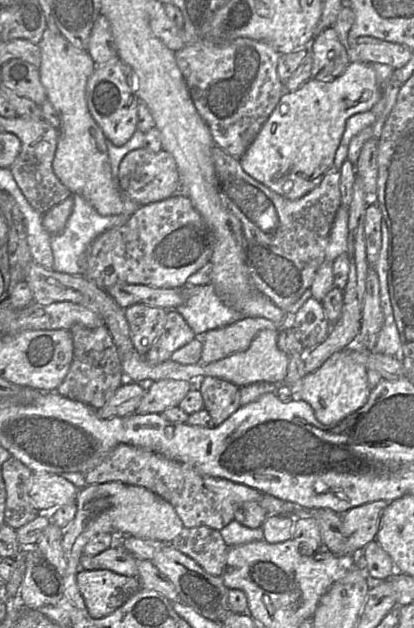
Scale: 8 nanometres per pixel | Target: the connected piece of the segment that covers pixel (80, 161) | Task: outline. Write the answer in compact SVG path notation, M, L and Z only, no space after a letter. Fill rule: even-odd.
M46 28L38 43L41 52L39 74L45 89L47 100L59 117L57 146L52 169L56 177L72 194L78 194L88 201L103 216L117 215L124 212L123 195L114 179L108 157L107 139L101 128L91 116L86 101L86 84L96 68L87 50L73 46L61 33Z

